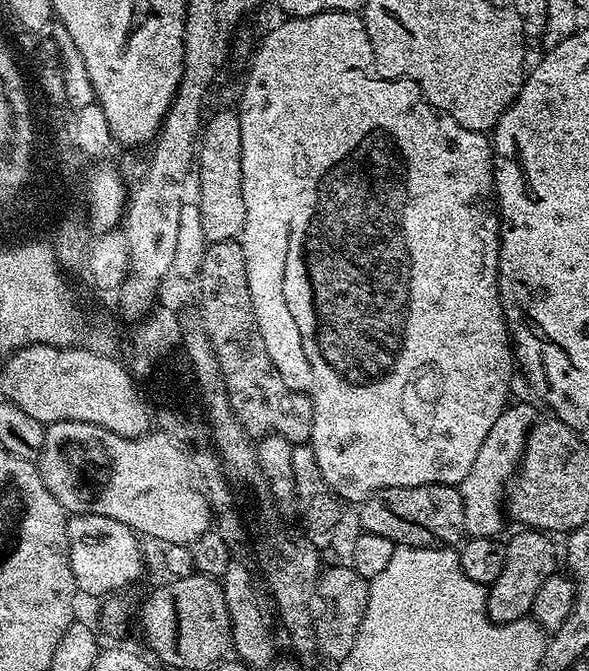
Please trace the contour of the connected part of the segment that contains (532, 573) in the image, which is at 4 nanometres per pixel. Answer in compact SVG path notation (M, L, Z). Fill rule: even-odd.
M520 530L517 536L507 537L506 566L488 588L488 616L495 624L525 619L531 613L534 598L538 598L538 590L542 590L542 582L557 575L556 548L552 540L549 533L539 530Z

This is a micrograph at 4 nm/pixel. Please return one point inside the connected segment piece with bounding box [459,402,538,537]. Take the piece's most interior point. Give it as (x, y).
(483, 491)

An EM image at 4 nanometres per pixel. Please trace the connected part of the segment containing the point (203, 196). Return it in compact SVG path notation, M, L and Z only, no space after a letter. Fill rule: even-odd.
M220 108L205 119L198 141L198 176L202 234L208 244L239 237L246 222L246 201L242 198L242 126L239 111Z

